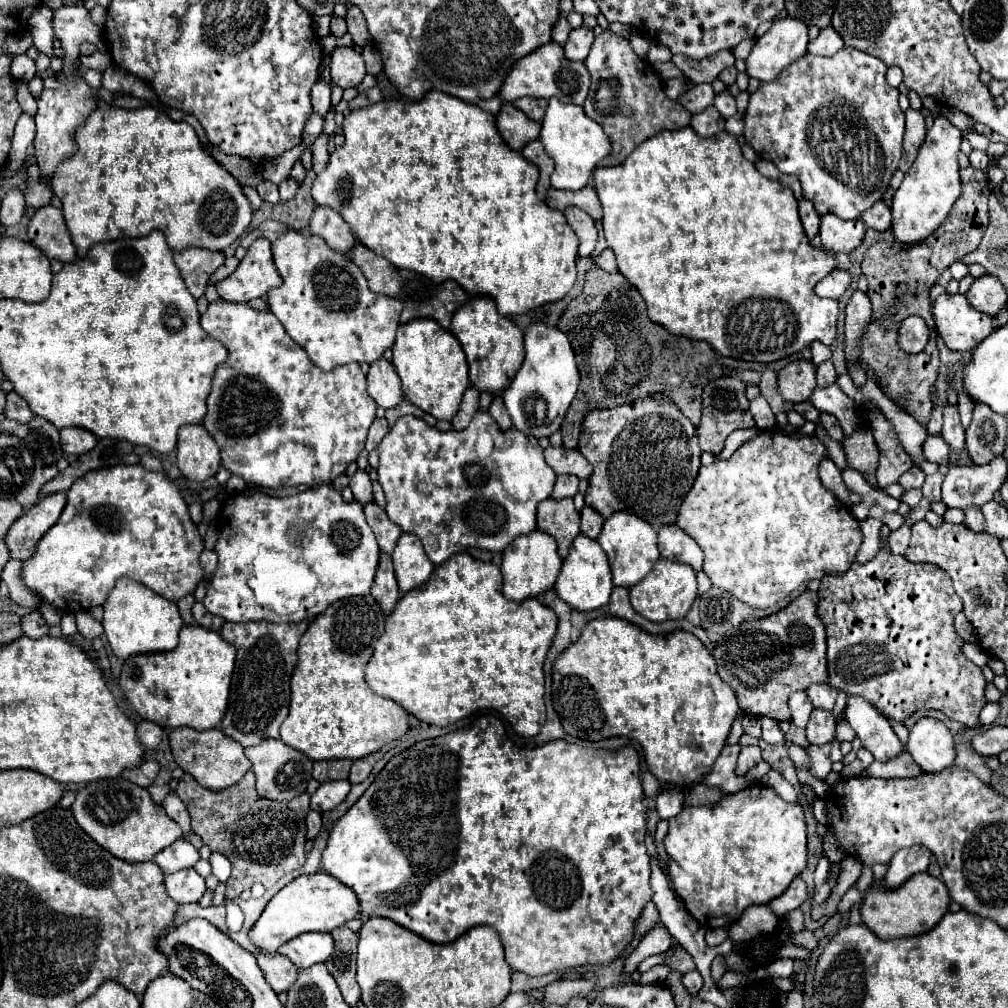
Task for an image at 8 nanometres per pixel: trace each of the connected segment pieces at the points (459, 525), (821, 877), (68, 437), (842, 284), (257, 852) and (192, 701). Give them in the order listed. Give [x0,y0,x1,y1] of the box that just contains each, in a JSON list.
[[378,412,556,566],[814,856,831,889],[60,428,96,454],[816,268,852,298],[174,770,310,898],[120,624,234,728]]

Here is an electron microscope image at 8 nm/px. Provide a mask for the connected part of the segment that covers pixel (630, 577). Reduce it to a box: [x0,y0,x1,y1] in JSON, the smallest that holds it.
[598,512,660,588]

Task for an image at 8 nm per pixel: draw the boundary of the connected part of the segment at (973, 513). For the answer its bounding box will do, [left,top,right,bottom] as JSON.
[964,508,984,532]

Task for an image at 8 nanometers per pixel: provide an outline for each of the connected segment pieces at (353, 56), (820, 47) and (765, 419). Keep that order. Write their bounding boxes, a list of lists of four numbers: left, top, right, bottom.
[[330,48,366,90],[808,26,844,56],[750,396,776,430]]

